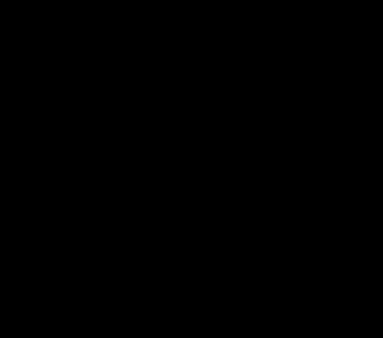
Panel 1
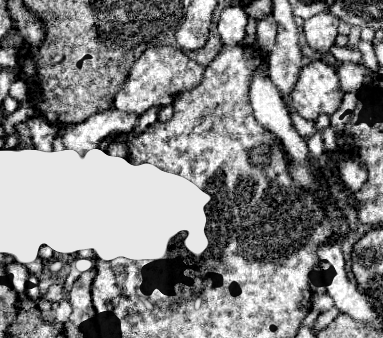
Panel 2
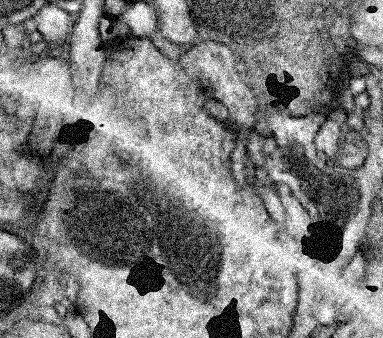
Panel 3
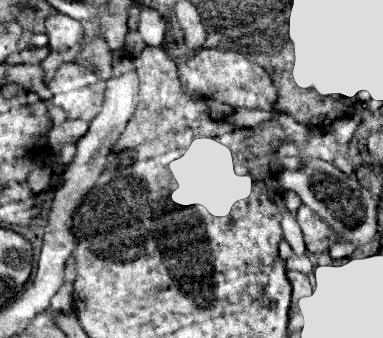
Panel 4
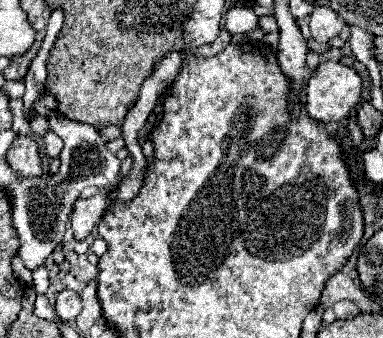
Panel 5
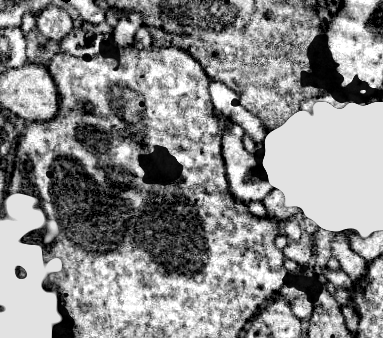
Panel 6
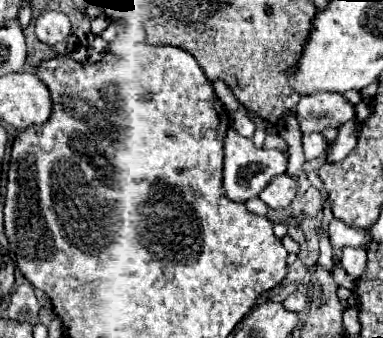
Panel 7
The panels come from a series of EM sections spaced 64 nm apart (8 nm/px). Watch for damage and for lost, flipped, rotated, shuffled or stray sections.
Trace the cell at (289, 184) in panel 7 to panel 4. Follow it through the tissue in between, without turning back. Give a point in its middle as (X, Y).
(319, 238)

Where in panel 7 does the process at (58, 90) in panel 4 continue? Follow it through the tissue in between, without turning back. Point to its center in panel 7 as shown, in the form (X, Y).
(21, 100)

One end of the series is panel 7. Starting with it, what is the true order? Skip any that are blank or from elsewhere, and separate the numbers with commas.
7, 6, 5, 3, 2, 4

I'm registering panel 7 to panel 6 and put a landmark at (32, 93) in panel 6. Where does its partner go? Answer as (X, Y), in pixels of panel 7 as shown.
(32, 99)

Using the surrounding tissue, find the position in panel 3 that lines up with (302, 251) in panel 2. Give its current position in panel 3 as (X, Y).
(87, 256)

